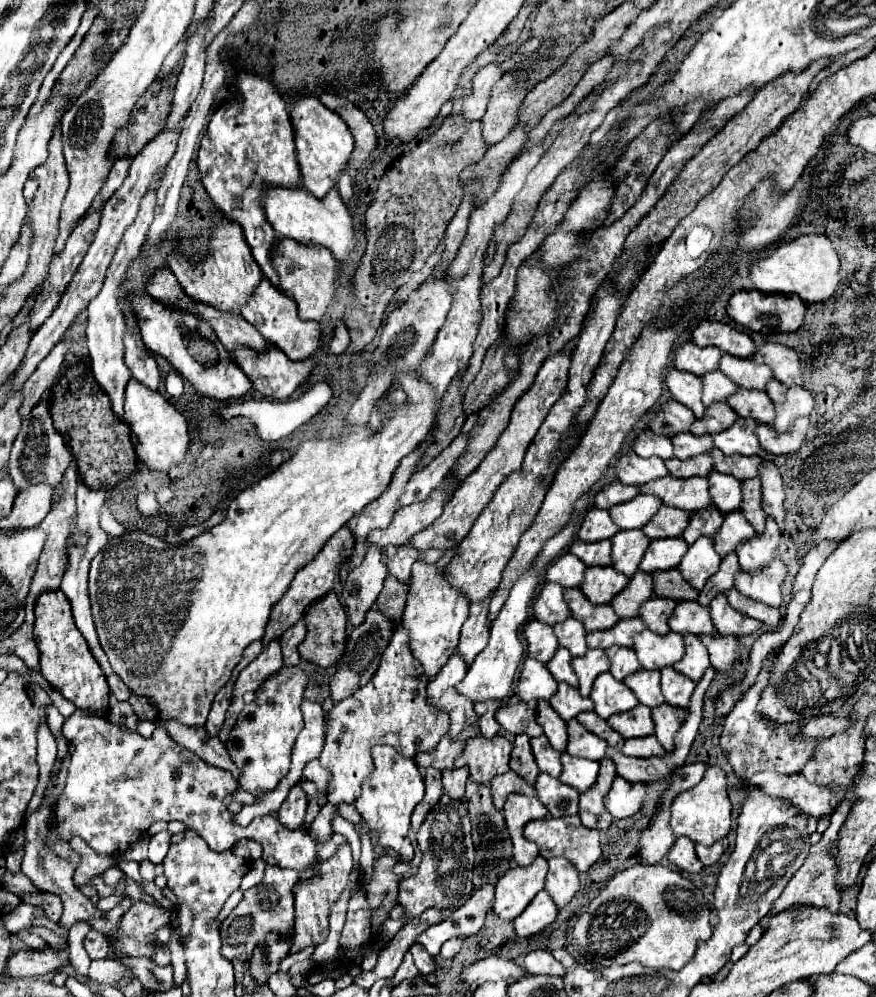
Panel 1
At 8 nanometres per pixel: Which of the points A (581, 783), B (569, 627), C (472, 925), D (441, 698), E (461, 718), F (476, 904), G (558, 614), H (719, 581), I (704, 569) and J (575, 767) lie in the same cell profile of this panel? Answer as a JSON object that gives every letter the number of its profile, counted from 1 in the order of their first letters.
{"A":1,"B":2,"C":3,"D":4,"E":4,"F":3,"G":5,"H":6,"I":7,"J":1}

